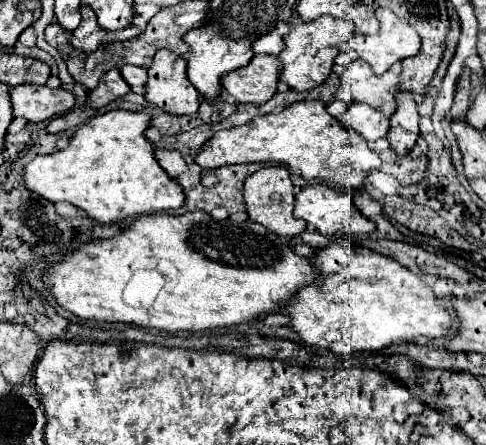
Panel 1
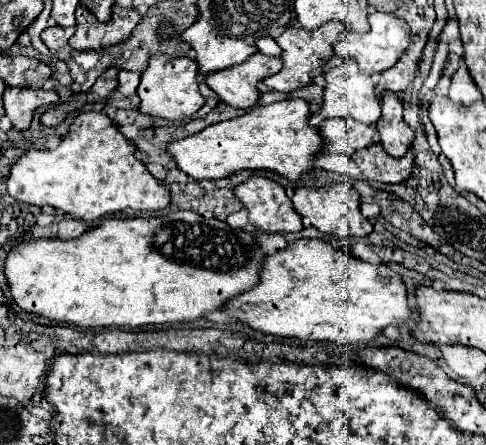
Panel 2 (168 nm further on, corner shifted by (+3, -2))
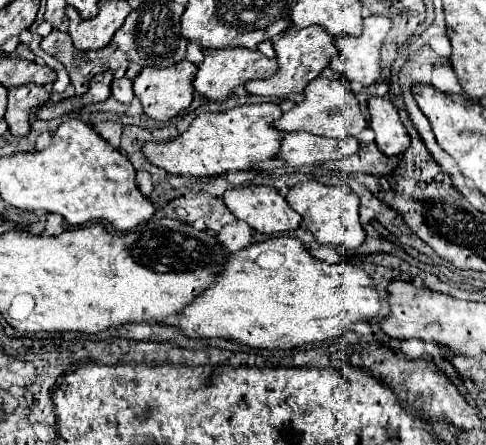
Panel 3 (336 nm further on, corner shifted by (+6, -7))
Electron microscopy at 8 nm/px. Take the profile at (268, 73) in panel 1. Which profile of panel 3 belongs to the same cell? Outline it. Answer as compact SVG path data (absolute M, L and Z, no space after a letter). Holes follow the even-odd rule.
M216 49L204 53L204 61L198 65L198 73L194 77L194 89L210 101L226 101L234 95L234 89L244 85L250 79L268 79L276 73L276 59L264 57L260 51L250 49Z

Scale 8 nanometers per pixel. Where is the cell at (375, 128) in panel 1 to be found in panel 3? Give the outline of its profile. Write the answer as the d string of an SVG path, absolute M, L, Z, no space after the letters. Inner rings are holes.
M286 133L282 139L280 157L286 161L286 165L292 167L316 165L354 155L358 147L360 143L354 137L332 139L312 133Z

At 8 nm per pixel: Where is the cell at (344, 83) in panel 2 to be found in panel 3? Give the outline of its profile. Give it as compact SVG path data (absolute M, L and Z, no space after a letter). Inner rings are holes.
M316 77L306 89L304 95L300 97L300 101L296 103L296 107L288 113L284 113L274 127L282 133L290 133L290 131L308 131L314 135L326 135L326 137L356 137L364 127L366 127L366 119L360 113L358 101L354 91L350 89L350 81L342 79L342 77L334 77L334 79L324 79L324 77Z

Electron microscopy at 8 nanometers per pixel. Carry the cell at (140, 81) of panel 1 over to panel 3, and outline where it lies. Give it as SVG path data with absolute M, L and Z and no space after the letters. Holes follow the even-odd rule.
M118 79L118 83L112 83L112 97L120 103L130 103L134 99L134 93L132 93L132 79Z

